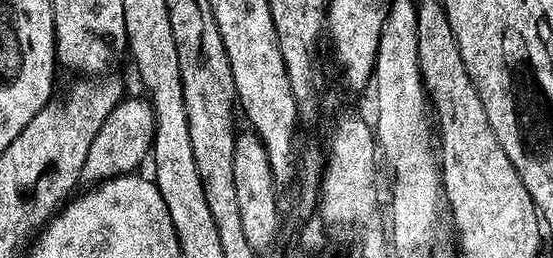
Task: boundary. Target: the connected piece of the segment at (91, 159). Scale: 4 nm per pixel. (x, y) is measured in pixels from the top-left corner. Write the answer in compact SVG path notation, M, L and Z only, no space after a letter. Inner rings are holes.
M131 95L120 100L103 125L93 134L87 162L83 165L82 176L106 179L118 177L120 173L133 173L143 160L148 160L155 139L155 110L150 100ZM143 100L143 101L142 101Z

